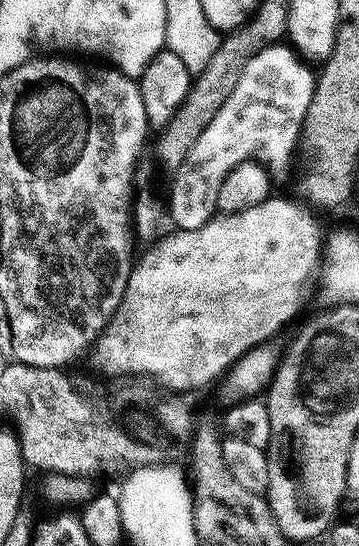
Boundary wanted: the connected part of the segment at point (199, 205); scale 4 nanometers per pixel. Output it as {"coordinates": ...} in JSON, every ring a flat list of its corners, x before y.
{"coordinates":[[283,43,273,44,263,48,257,56,250,58,246,62,246,70,242,70,242,78,238,78,238,86,234,86,234,94,226,98,222,110,214,114,213,120,202,130,198,142,186,154,180,168,175,169,172,180,172,212,170,208,170,220,176,223,175,227,181,232,186,230,198,230,206,226,206,222,217,215,218,190,222,190,222,182,239,164,247,164,253,158,260,158,264,151,272,144,272,166,271,171,284,172,288,168,288,163,292,160,292,155,296,152,296,143,306,128,308,111,314,98,316,90,317,73,311,72,305,61,291,47]]}

